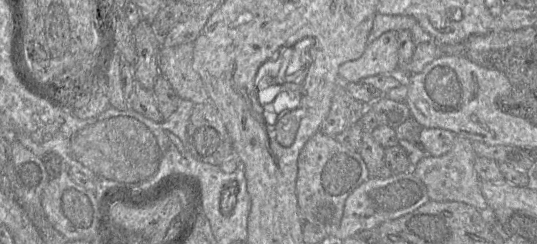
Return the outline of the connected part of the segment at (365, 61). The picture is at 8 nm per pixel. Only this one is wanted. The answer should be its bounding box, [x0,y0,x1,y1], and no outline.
[338,31,398,83]

